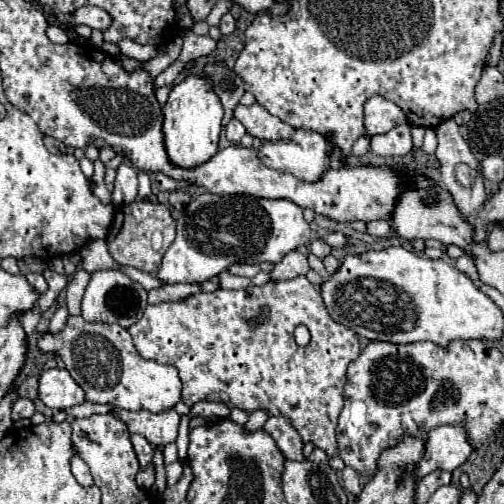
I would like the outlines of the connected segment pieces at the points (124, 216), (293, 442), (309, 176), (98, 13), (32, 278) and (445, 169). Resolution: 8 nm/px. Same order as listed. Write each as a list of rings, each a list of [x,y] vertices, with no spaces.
[[[132,201],[116,209],[114,223],[106,237],[108,251],[112,259],[124,267],[136,267],[146,273],[158,273],[158,265],[162,263],[162,257],[174,241],[176,235],[174,225],[176,223],[166,205],[150,203],[150,201]]]
[[[270,417],[264,425],[264,431],[268,435],[272,435],[272,439],[276,441],[276,445],[284,445],[286,449],[282,451],[282,455],[286,459],[294,459],[294,461],[304,461],[302,457],[302,441],[298,431],[290,425],[288,419],[284,417]]]
[[[296,131],[288,141],[262,143],[258,159],[270,167],[304,181],[318,181],[326,171],[326,139],[320,133]]]
[[[78,7],[68,15],[68,21],[74,25],[88,25],[92,29],[104,31],[110,25],[110,15],[100,7]]]
[[[28,273],[28,275],[26,275],[26,281],[28,281],[30,287],[32,287],[34,291],[38,291],[38,293],[46,293],[46,291],[48,291],[48,283],[46,283],[44,275],[40,275],[40,273]]]
[[[446,119],[436,127],[438,135],[438,149],[436,157],[440,161],[440,185],[446,185],[446,191],[454,197],[454,205],[458,205],[458,211],[462,217],[470,217],[474,211],[478,211],[486,203],[486,187],[484,187],[484,177],[480,171],[480,163],[472,155],[470,147],[458,133],[458,125],[454,119]]]

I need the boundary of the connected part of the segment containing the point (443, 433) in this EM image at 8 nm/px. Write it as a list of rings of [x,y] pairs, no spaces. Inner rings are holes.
[[[440,425],[428,433],[424,459],[416,465],[418,479],[434,469],[454,471],[464,465],[472,453],[466,437],[466,425]]]

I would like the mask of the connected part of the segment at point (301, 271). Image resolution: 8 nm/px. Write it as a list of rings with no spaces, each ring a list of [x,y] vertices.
[[[290,251],[280,263],[274,265],[270,279],[272,281],[282,281],[282,279],[294,279],[298,275],[306,275],[308,271],[308,259],[300,251]]]

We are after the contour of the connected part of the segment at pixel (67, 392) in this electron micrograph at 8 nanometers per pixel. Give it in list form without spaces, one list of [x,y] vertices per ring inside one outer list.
[[[50,369],[42,371],[38,387],[38,397],[50,409],[68,409],[84,403],[84,391],[76,385],[66,369]]]

